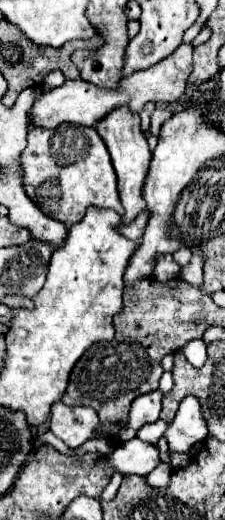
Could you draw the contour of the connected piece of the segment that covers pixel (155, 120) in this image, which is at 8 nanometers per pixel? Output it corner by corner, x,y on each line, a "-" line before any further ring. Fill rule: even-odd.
156,108
156,110
154,110
154,114
152,114
152,126
150,126
150,132
152,132
154,136
158,136
162,122
164,122
164,120
168,120
170,116
172,116
172,112
170,112
170,110

